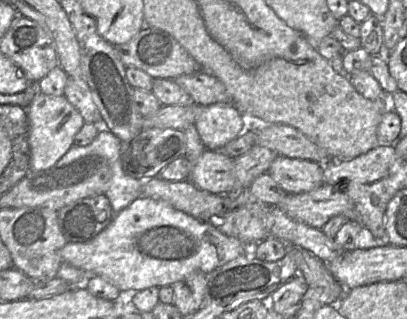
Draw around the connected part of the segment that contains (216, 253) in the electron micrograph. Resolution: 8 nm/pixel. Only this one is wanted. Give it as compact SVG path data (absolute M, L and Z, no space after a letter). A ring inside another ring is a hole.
M140 197L114 216L111 223L91 240L84 243L67 242L60 255L63 262L89 275L102 277L129 296L153 286L171 286L194 272L209 274L217 267L249 253L252 248L235 237L223 234L214 225L175 209L166 201Z

